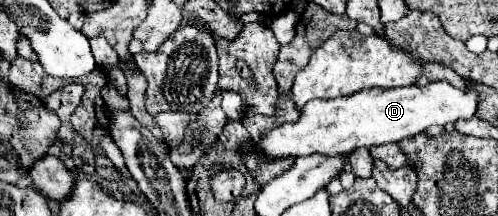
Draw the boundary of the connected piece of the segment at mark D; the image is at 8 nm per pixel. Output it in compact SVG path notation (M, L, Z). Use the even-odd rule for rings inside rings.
M437 81L429 83L425 87L397 87L397 89L365 89L347 97L337 97L337 99L313 99L301 109L301 117L295 123L283 123L275 129L269 129L261 135L259 141L245 141L239 145L239 153L243 159L257 155L263 157L265 161L277 161L277 159L287 159L287 157L307 157L313 153L325 155L325 157L339 157L347 155L359 147L379 147L379 145L389 145L389 143L399 143L405 137L413 137L431 125L447 125L449 121L457 119L469 119L477 111L477 93L473 89L461 91L451 87L449 83Z

